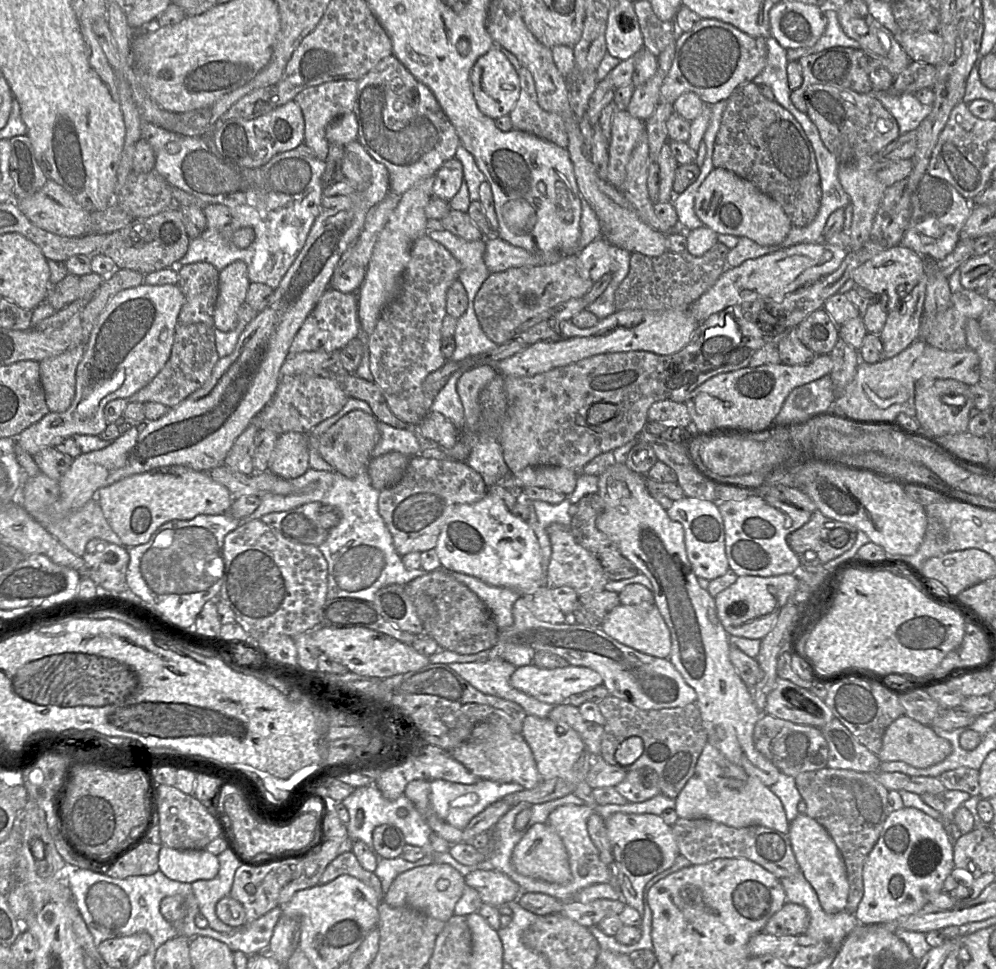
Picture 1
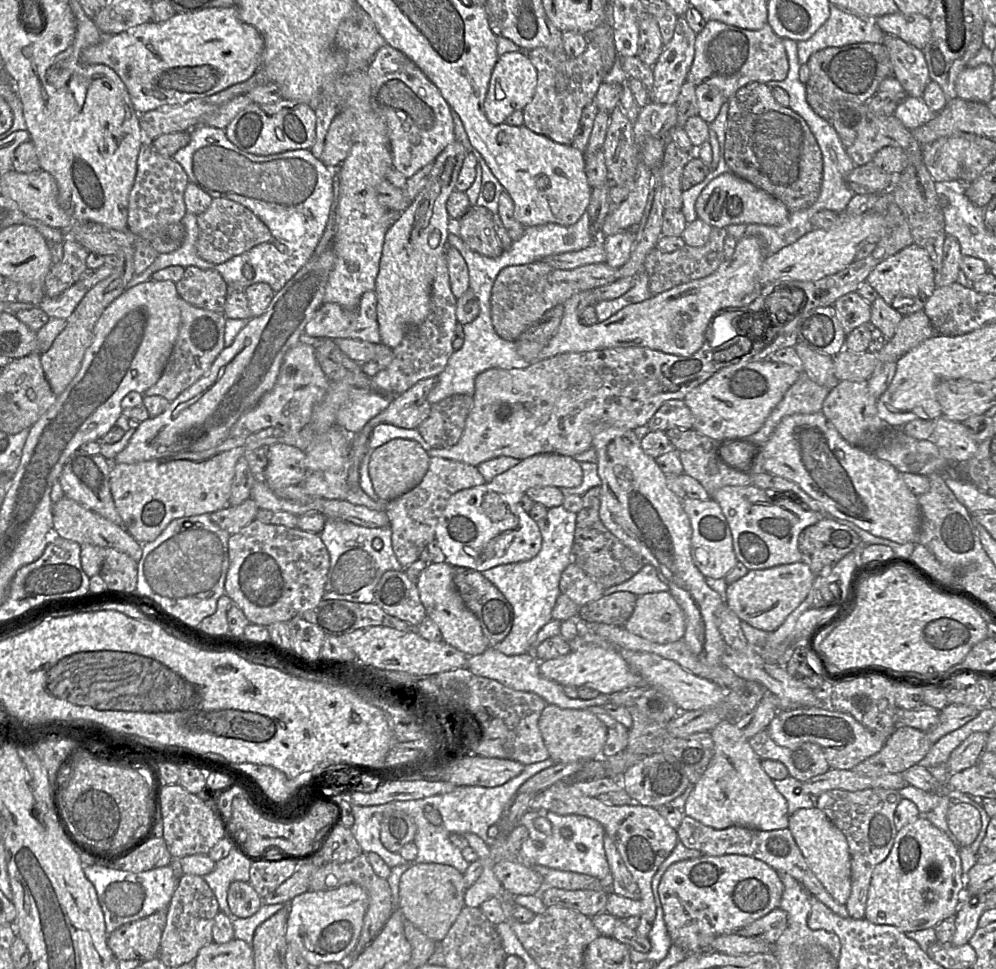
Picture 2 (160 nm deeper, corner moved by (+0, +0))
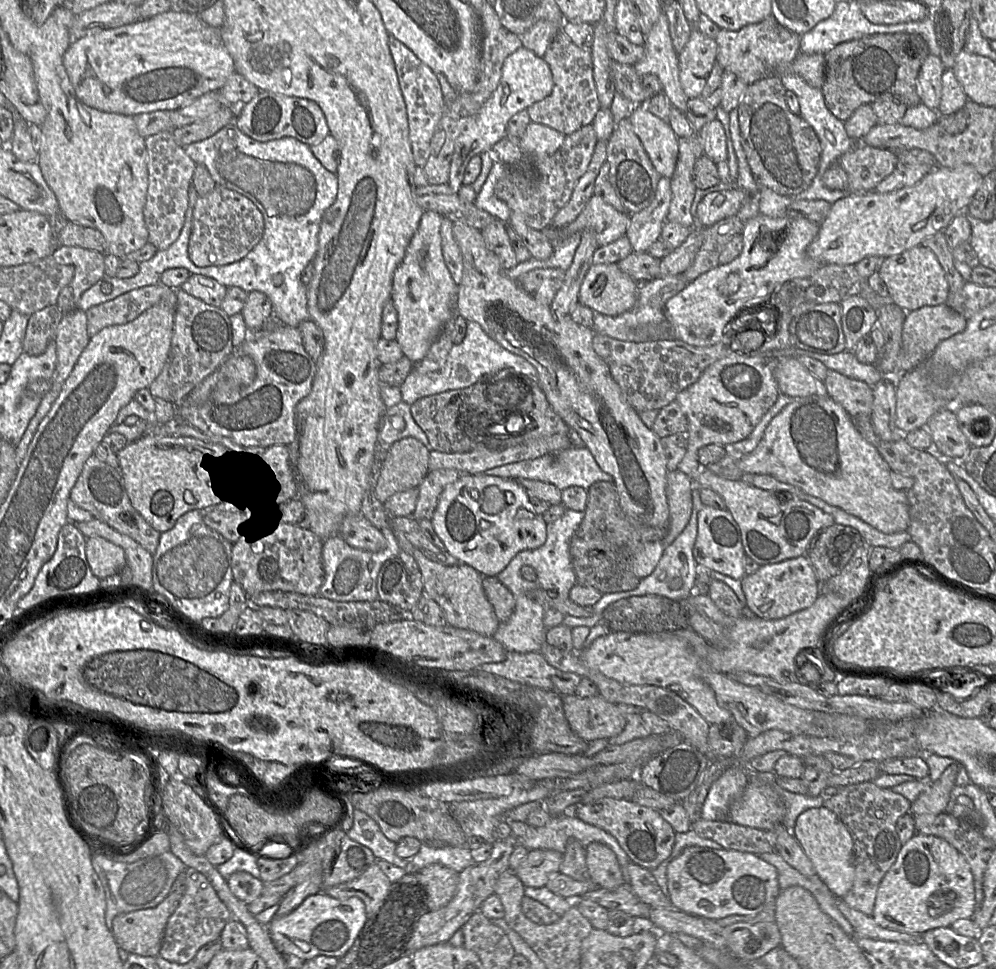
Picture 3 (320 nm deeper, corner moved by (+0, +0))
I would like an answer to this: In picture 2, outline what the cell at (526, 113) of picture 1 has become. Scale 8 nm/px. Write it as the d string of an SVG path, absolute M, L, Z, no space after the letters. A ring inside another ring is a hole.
M588 40L585 51L576 58L568 57L564 51L553 52L543 47L529 51L528 58L537 71L537 85L531 102L522 110L523 125L556 143L572 145L583 109L594 101L598 88L603 82L599 48ZM557 74L567 77L568 87L564 91L558 91L555 87Z

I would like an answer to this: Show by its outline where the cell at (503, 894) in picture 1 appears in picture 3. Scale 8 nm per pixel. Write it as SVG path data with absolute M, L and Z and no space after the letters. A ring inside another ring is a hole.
M548 849L529 850L514 870L525 887L544 887L551 876L559 872L563 853Z

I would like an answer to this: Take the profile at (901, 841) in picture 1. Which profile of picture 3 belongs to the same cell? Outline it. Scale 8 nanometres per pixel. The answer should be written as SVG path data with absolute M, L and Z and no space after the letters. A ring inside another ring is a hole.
M916 833L902 844L895 862L881 880L871 916L884 928L923 934L930 929L951 927L959 919L971 918L975 908L974 879L964 856L942 838Z

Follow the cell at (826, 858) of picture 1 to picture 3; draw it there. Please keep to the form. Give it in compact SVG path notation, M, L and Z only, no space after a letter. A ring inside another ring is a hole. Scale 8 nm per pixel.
M823 806L807 809L797 817L792 834L829 891L837 898L844 897L854 882L854 847L847 827L838 816Z

